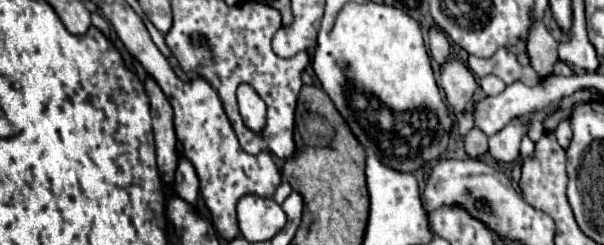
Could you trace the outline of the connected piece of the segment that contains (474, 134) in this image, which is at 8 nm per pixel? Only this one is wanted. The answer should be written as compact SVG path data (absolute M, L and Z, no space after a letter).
M479 128L469 130L469 134L465 136L465 152L471 158L479 158L487 152L487 136Z

